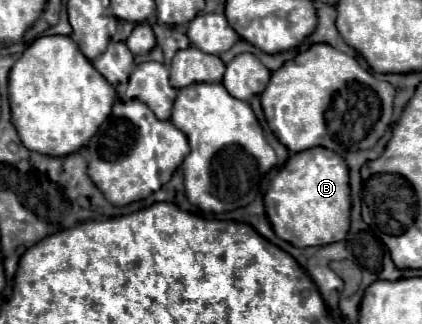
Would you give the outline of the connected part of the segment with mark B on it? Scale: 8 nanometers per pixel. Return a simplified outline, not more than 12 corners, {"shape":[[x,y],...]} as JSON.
{"shape":[[333,150],[289,156],[265,202],[297,248],[345,240],[349,170]]}

